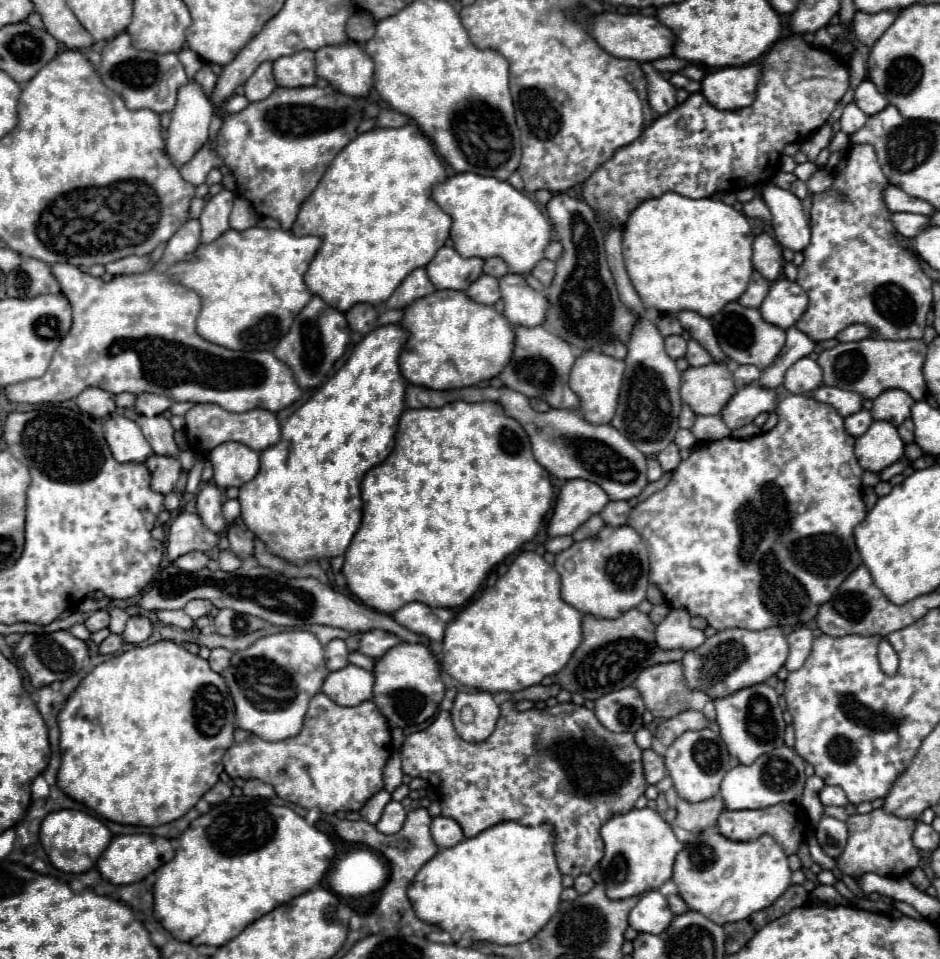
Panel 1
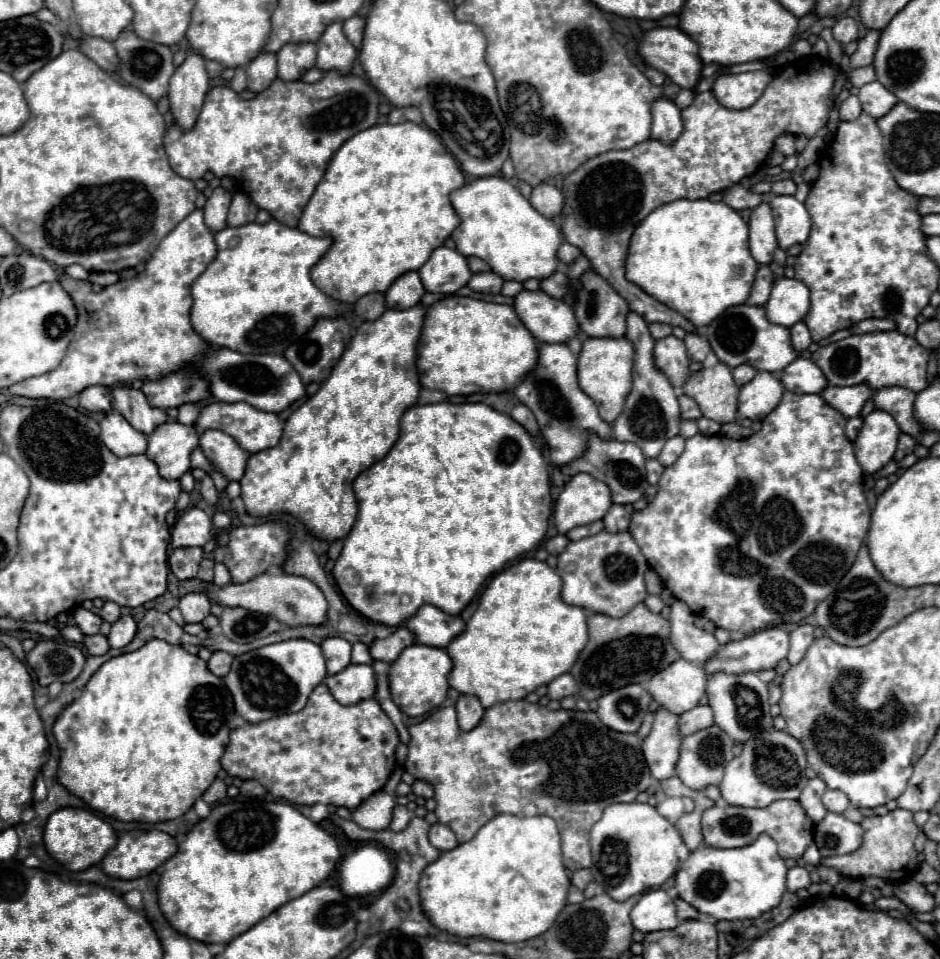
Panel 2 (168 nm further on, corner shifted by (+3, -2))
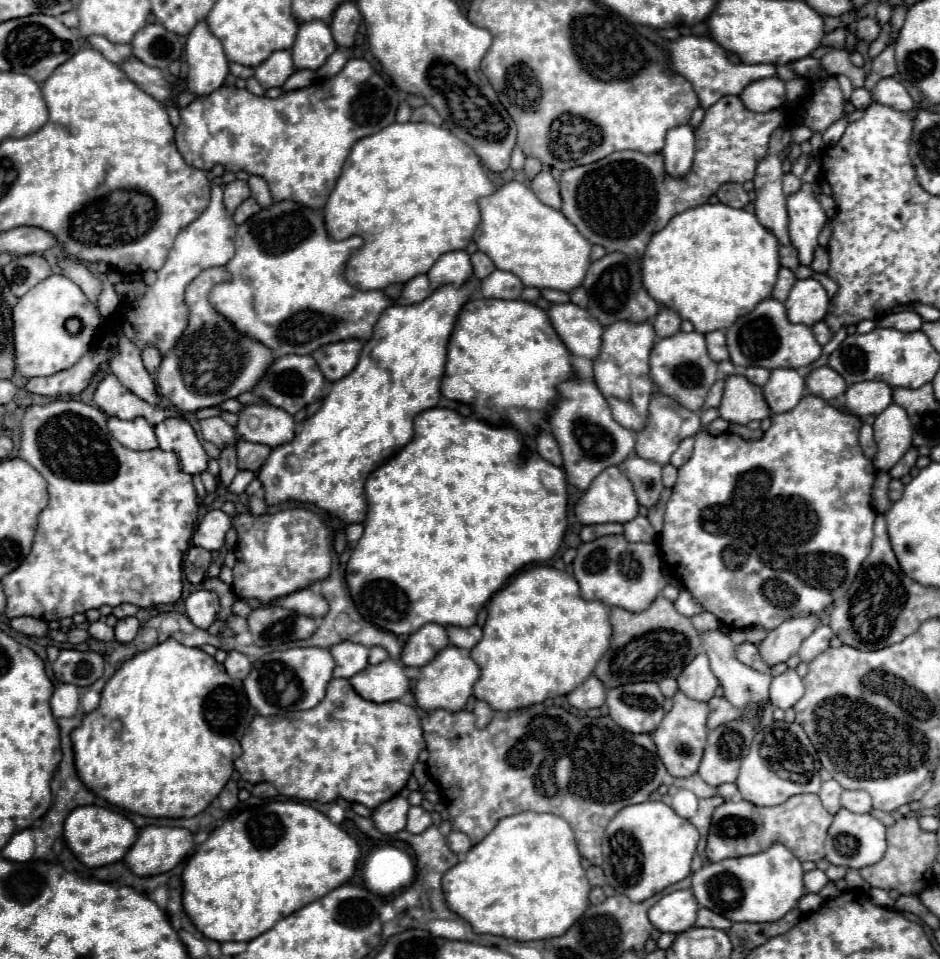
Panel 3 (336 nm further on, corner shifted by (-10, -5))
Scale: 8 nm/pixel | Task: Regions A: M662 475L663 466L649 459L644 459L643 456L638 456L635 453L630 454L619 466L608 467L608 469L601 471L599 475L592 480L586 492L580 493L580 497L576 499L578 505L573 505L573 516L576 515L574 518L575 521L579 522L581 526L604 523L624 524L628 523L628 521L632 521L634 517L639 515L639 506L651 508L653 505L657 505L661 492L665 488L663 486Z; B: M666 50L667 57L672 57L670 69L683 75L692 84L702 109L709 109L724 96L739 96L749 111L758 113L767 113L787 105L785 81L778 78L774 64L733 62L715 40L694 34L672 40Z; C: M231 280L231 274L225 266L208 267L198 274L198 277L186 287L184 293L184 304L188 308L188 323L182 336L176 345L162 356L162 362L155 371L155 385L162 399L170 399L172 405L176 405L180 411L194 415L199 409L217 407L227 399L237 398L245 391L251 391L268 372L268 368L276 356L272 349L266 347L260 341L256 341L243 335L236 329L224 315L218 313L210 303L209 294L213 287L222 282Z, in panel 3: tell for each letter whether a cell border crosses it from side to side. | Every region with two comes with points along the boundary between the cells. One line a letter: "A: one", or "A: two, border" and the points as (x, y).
A: two, border (619, 466), (631, 483), (639, 505)
B: two, border (777, 77), (770, 76), (754, 80), (740, 92), (739, 96)
C: one

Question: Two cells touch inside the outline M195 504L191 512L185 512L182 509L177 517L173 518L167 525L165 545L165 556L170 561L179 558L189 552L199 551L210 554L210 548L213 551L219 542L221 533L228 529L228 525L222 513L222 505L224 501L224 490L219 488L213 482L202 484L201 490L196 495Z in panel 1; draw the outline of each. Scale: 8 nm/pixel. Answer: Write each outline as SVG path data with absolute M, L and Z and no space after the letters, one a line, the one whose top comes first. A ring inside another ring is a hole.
M213 482L202 484L201 490L196 495L193 509L200 515L200 519L208 530L221 536L228 529L222 513L224 490Z
M182 509L167 525L164 545L165 556L170 561L193 551L210 554L210 548L216 550L219 542L220 536L204 526L200 515L194 509L190 509L191 512L185 510Z

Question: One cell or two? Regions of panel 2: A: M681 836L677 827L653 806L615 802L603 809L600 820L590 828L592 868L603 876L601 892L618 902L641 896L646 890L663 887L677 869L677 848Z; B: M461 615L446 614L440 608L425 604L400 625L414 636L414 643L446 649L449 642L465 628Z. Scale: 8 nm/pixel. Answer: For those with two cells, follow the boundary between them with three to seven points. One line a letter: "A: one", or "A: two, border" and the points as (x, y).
A: one
B: one

